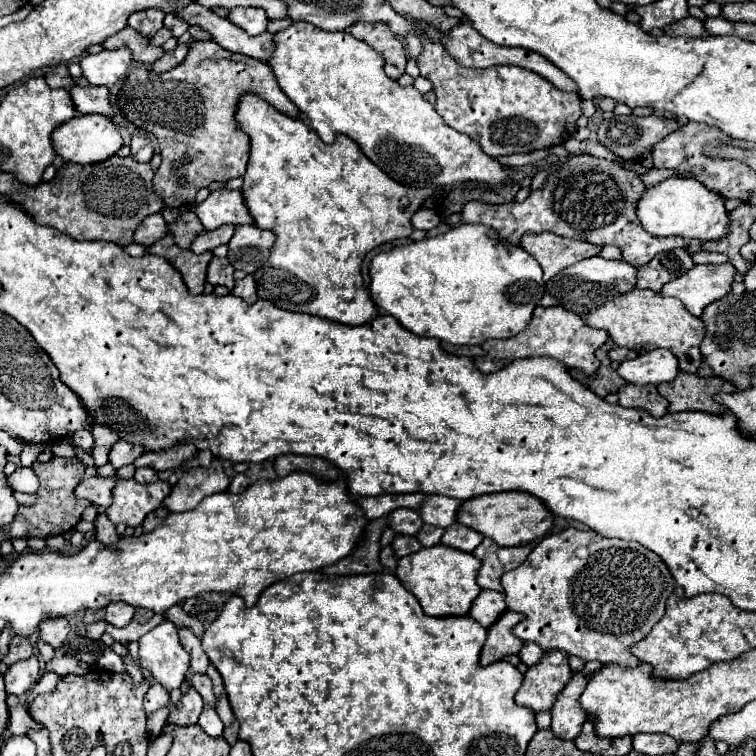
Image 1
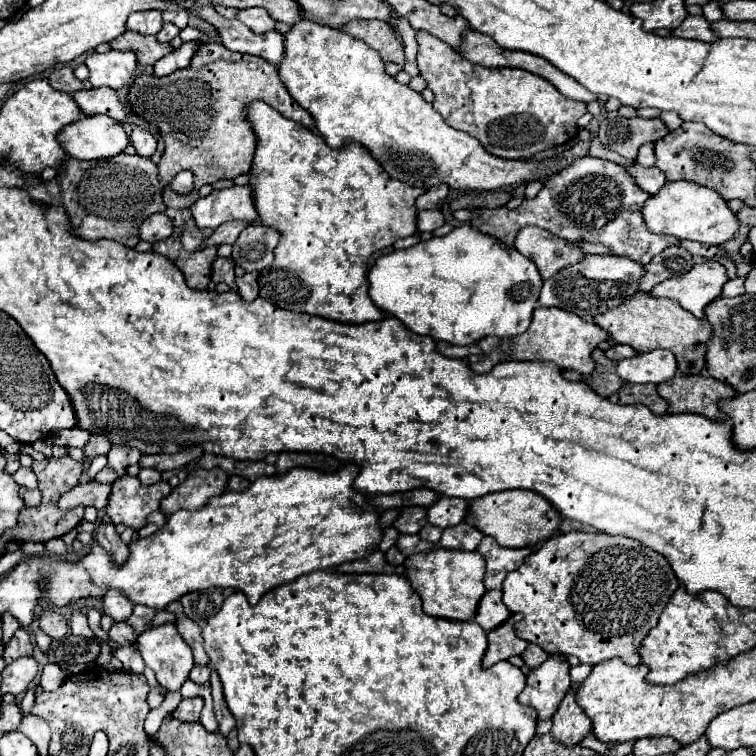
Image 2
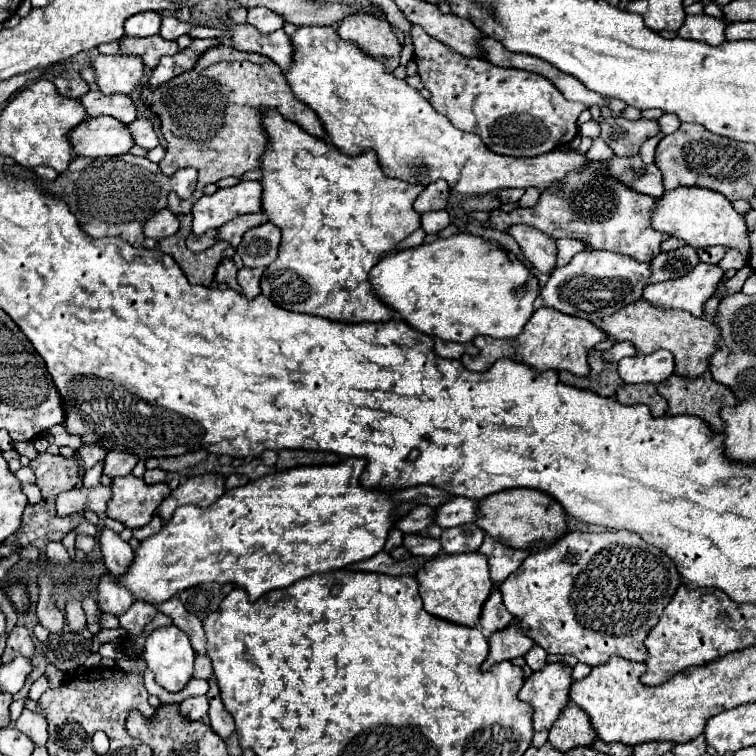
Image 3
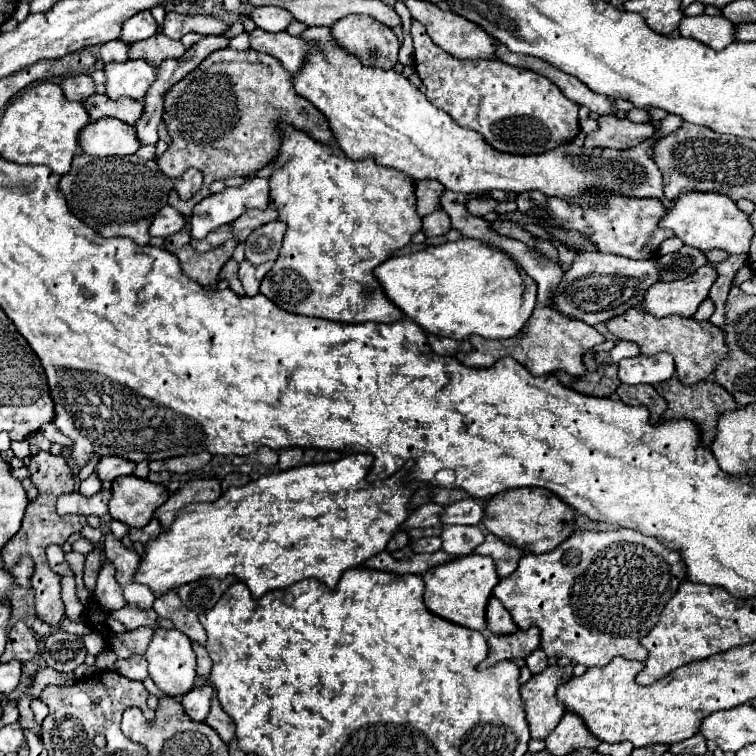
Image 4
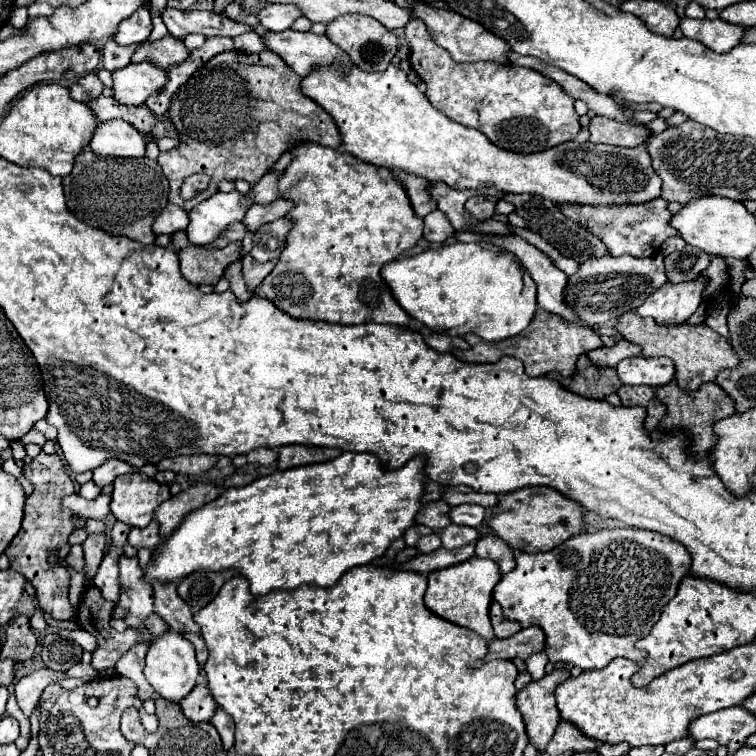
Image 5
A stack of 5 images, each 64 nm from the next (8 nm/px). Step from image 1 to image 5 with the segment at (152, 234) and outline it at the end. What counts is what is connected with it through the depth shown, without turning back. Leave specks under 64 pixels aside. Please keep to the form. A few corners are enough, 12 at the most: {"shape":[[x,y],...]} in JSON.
{"shape":[[168,204],[156,218],[154,232],[172,236],[186,230],[184,208]]}

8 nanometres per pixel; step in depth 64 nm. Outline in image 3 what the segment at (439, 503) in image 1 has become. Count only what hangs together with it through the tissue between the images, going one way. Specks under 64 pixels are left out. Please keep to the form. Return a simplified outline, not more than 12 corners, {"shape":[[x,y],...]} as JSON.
{"shape":[[452,498],[436,508],[440,528],[472,524],[476,500]]}

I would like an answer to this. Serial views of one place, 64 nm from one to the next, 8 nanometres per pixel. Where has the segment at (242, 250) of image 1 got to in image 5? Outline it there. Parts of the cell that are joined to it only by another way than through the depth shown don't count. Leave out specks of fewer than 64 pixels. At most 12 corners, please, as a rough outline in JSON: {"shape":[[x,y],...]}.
{"shape":[[292,220],[258,228],[252,258],[276,260],[284,250]]}

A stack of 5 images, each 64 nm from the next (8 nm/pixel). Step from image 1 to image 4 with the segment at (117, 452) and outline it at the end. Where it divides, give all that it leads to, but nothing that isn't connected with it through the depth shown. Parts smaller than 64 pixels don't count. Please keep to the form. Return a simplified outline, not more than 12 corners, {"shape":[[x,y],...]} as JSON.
{"shape":[[106,456],[96,464],[102,482],[134,474],[136,464],[118,456]]}

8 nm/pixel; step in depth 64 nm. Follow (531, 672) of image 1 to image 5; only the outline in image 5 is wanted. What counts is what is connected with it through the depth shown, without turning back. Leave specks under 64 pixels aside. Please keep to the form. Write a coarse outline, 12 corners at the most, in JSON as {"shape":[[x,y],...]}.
{"shape":[[556,668],[516,694],[528,742],[542,752],[560,724]]}

